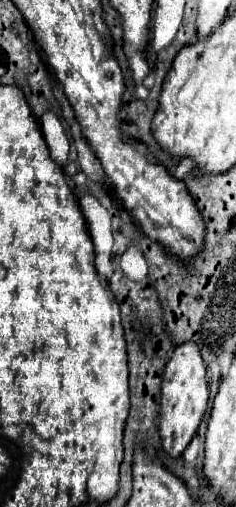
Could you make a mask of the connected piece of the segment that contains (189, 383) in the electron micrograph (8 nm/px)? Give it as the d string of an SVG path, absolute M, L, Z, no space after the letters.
M183 343L175 347L169 363L163 371L161 395L159 395L159 437L163 451L169 457L181 457L191 439L197 435L199 423L207 411L209 385L205 381L205 363L195 343Z

